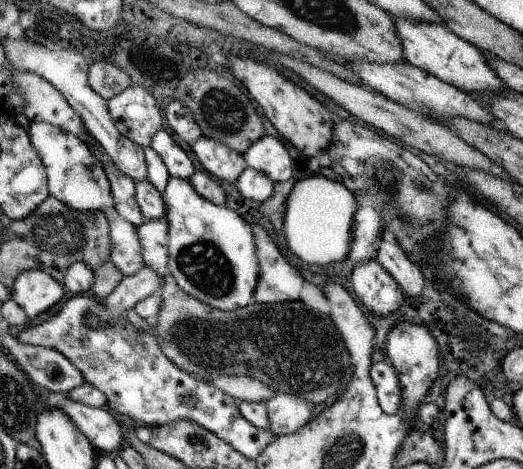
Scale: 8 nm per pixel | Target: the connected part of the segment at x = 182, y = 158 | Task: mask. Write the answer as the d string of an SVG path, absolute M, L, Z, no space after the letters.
M165 129L157 131L152 139L152 148L159 153L170 177L189 179L193 175L193 165L187 153L171 139L171 135Z

